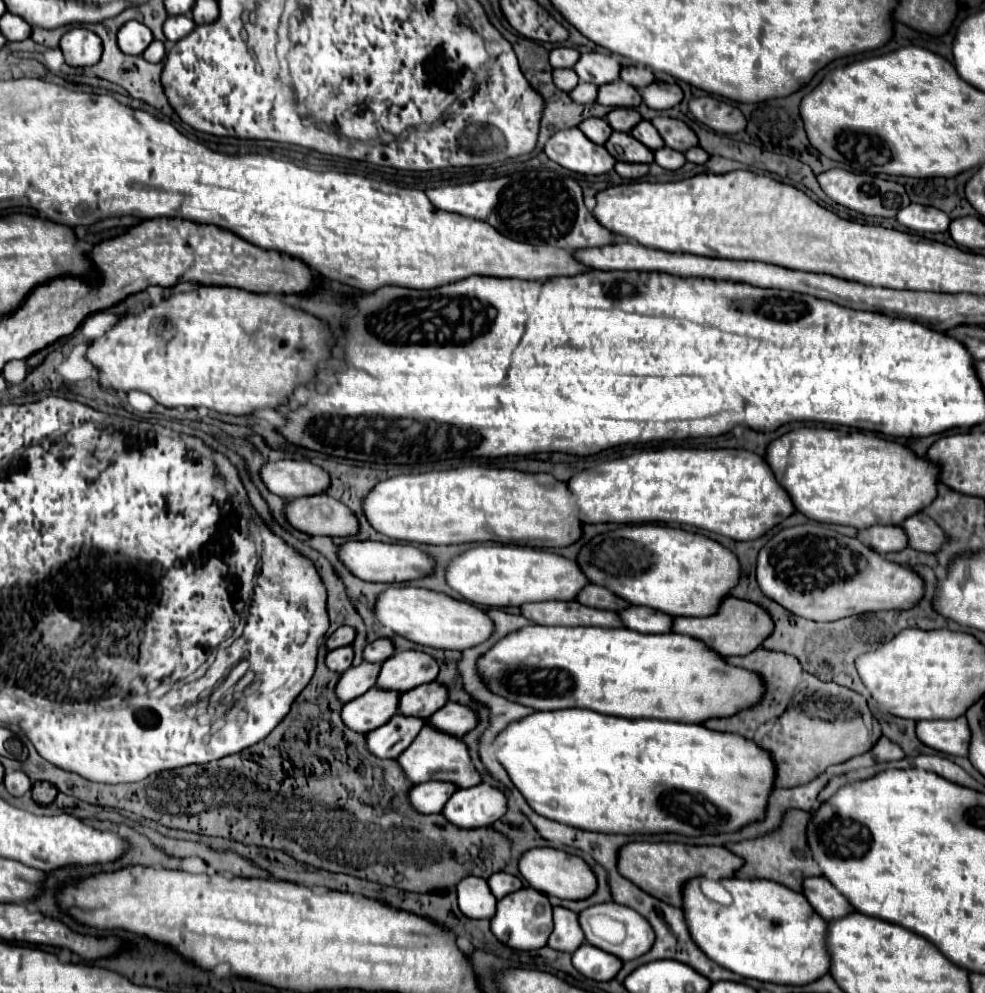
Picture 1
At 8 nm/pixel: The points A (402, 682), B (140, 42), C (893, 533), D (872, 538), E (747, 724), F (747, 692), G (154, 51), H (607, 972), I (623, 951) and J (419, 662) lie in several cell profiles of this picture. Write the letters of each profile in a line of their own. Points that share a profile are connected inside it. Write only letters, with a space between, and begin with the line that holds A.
A J
B
C D
E
F
G
H
I

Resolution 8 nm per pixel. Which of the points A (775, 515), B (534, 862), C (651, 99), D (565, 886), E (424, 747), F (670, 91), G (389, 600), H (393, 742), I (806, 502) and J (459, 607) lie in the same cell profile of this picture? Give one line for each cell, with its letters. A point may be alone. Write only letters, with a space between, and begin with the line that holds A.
A
B D
C F
E
G J
H
I

